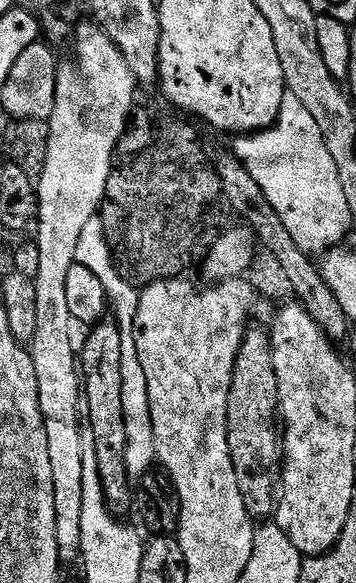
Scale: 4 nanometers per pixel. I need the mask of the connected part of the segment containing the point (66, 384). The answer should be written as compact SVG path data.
M97 24L76 26L77 65L62 64L57 71L55 89L55 111L49 116L49 142L47 143L47 163L36 182L38 211L35 220L39 247L39 275L33 278L36 292L36 330L31 342L31 352L35 363L35 379L39 383L39 407L47 427L47 451L51 451L51 479L55 479L55 539L59 539L59 555L62 562L75 562L81 556L82 508L83 508L83 382L79 372L79 353L73 349L73 329L75 322L67 304L67 274L76 264L75 251L79 235L91 218L98 216L101 200L107 191L107 179L115 168L113 157L121 132L129 124L134 112L133 100L139 86L127 59L111 43L111 39Z

